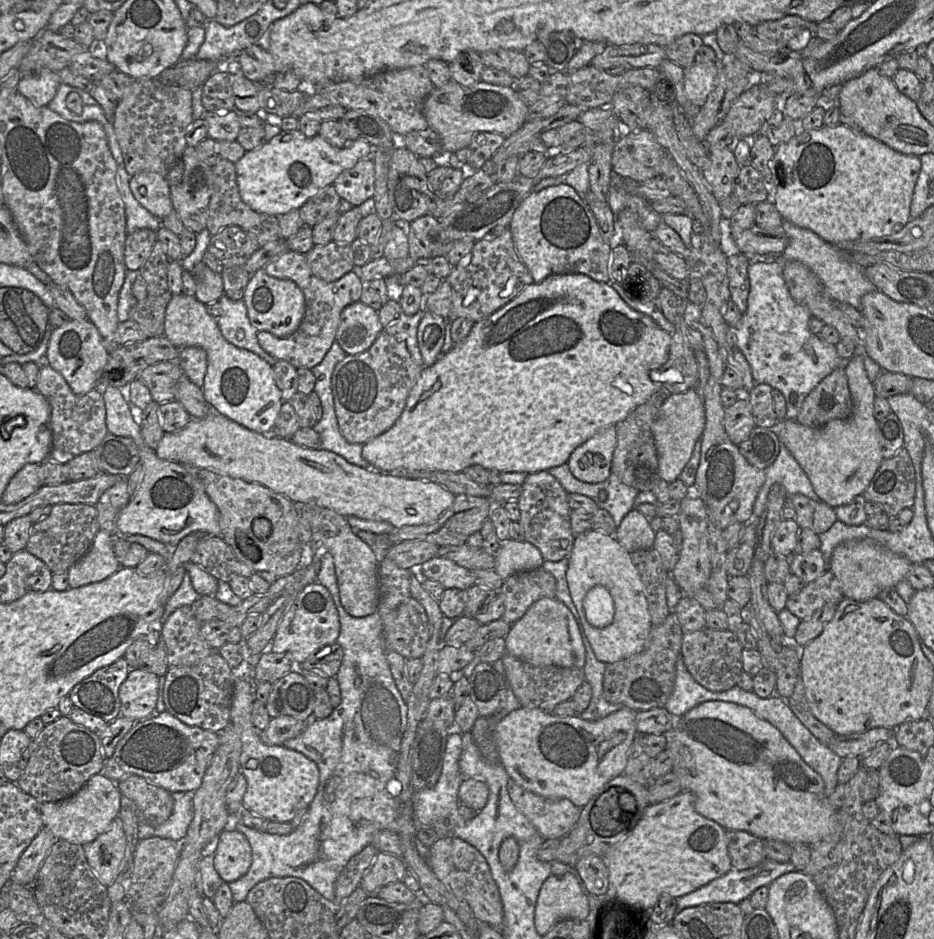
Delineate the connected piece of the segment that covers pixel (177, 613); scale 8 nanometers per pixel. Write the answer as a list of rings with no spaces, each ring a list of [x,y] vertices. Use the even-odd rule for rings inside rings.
[[[185,605],[177,608],[162,624],[160,634],[165,642],[166,661],[171,666],[195,666],[214,651],[201,635],[202,622],[197,620],[191,606]]]

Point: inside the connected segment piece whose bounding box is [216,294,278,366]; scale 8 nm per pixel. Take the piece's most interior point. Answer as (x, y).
(234, 323)

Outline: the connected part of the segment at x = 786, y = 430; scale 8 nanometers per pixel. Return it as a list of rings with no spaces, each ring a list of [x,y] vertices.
[[[862,348],[848,359],[845,372],[854,402],[853,412],[848,418],[833,419],[820,427],[807,427],[796,420],[783,419],[778,421],[776,426],[769,428],[777,434],[780,444],[784,445],[799,463],[822,502],[833,508],[849,504],[856,496],[862,495],[884,459],[879,445],[879,421],[874,417],[876,393],[865,369]]]

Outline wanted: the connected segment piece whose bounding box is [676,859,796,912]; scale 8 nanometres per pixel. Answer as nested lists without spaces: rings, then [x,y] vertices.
[[[765,859],[747,870],[731,869],[697,890],[676,898],[677,912],[712,902],[739,904],[749,898],[756,889],[769,886],[778,877],[793,871],[796,871],[796,868],[791,862],[779,863],[771,859]]]

